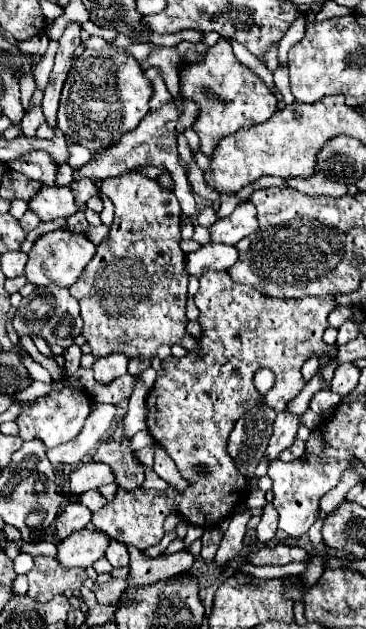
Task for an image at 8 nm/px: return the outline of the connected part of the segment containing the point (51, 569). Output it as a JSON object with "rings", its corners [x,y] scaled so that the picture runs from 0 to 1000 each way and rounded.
{"rings":[[[96,886],[90,905],[74,911],[79,917],[79,940],[85,952],[128,959],[150,946],[172,944],[183,936],[208,936],[232,921],[227,905],[178,905],[167,901],[150,886]]]}

